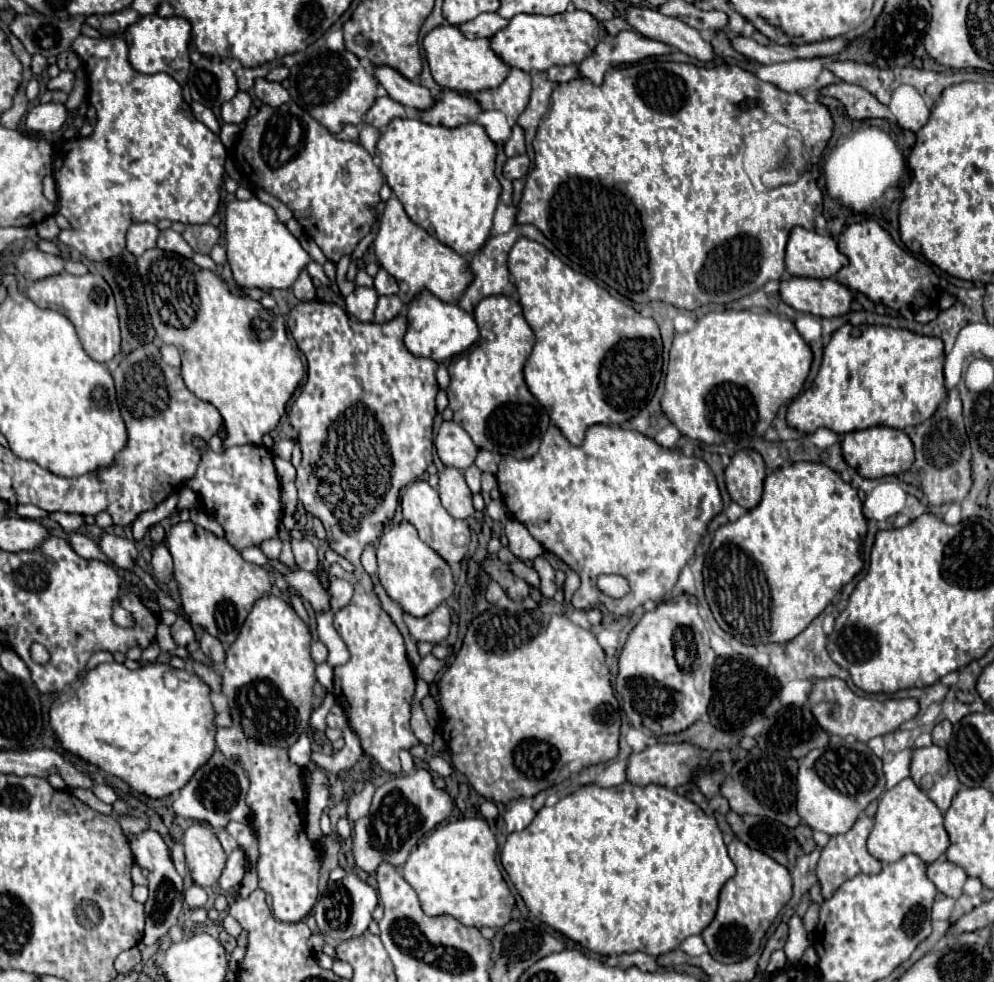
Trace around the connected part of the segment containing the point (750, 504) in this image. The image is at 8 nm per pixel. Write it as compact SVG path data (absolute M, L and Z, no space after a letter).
M756 451L736 453L726 467L726 487L732 501L746 511L754 509L762 497L764 477L764 461Z

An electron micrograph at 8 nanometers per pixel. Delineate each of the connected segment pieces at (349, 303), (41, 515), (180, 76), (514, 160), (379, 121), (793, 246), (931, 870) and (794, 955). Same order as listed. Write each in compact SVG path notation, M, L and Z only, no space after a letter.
M356 287L346 297L346 309L352 313L358 321L372 321L374 319L374 307L378 301L378 293L372 287Z
M18 505L16 508L16 512L21 517L34 520L48 519L49 516L49 513L34 505Z
M144 15L140 21L128 25L126 29L126 43L128 43L128 61L130 65L144 75L152 73L168 73L180 81L180 85L186 85L188 79L188 41L190 41L190 23L182 17L158 17Z
M516 155L504 163L504 177L514 181L518 177L524 177L528 169L530 169L530 159L526 155Z
M386 95L386 97L376 99L376 103L372 105L372 109L366 115L366 123L374 125L376 129L384 129L396 117L404 119L406 117L406 109Z
M804 227L792 229L786 243L786 269L790 275L826 279L834 277L844 265L848 265L848 257L838 251L832 237Z
M938 859L928 865L926 875L942 895L952 897L952 899L958 899L962 895L962 885L966 881L966 873L962 867L946 859Z
M794 915L790 921L788 921L788 939L786 939L786 945L784 945L784 951L786 951L786 957L790 963L798 963L804 955L804 951L812 945L810 939L808 939L808 933L802 925L802 919L798 915Z

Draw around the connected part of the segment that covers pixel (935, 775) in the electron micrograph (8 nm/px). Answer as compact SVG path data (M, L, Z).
M936 745L912 751L910 777L920 789L924 789L926 781L926 795L936 803L942 813L950 807L952 797L960 789L956 769L948 759L946 749Z

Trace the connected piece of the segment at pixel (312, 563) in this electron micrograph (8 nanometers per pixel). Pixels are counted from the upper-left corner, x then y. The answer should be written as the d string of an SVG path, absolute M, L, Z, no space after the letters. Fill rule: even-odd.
M292 539L292 553L296 563L306 569L306 571L316 571L318 567L318 557L316 557L316 547L308 539Z

